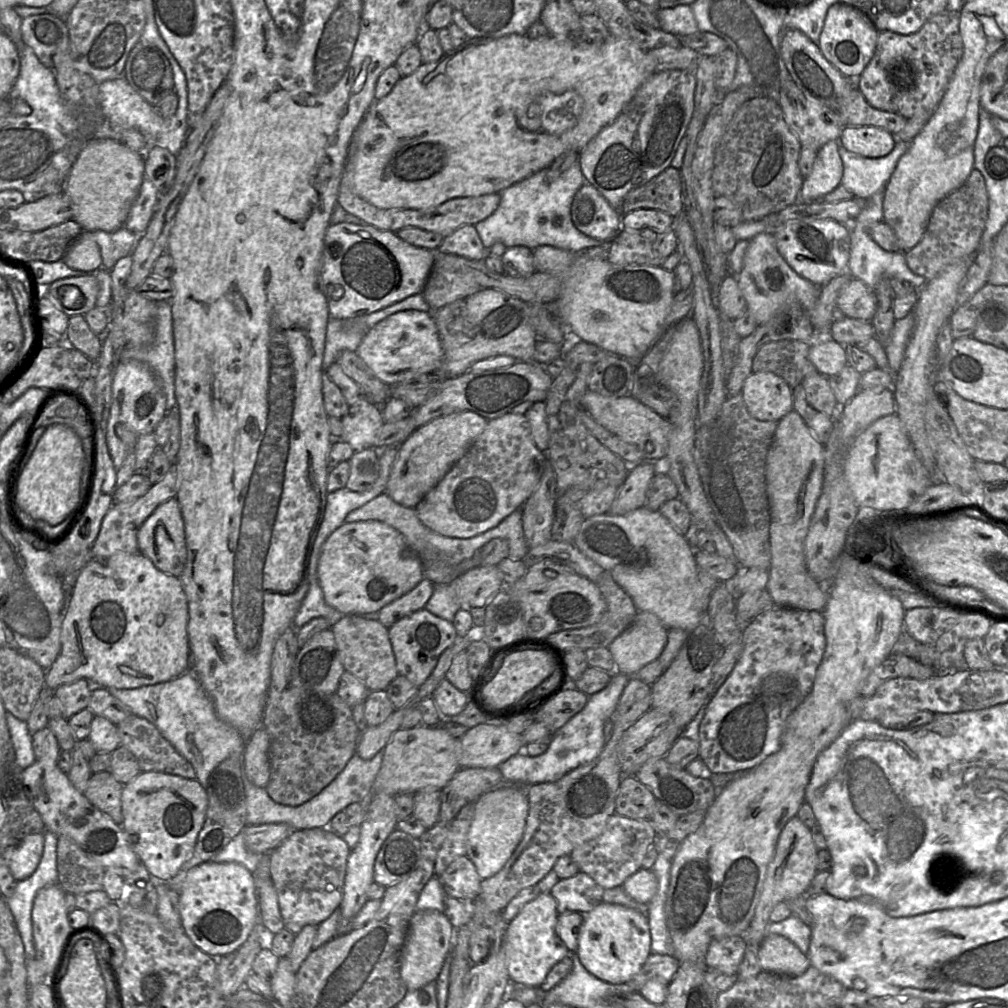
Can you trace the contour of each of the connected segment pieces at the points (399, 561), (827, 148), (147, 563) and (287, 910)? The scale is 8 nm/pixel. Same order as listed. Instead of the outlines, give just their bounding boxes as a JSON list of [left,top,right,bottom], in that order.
[[317,520,424,615],[794,140,843,204],[45,553,190,690],[269,826,351,935]]

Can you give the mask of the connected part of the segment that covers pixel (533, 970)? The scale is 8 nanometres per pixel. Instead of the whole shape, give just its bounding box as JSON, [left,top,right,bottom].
[504,893,575,987]

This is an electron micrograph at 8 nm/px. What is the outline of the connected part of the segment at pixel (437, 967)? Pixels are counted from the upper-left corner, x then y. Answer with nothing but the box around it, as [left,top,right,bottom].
[399,909,455,990]

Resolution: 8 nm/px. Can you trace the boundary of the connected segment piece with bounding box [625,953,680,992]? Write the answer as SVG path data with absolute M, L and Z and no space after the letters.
M650 953L640 971L625 984L630 987L631 992L639 992L642 986L652 979L669 984L679 966L680 962L674 956Z

